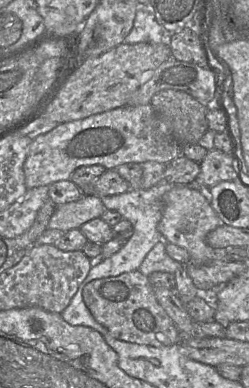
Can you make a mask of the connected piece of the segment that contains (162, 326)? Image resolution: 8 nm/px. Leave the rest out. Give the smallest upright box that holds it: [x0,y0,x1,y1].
[83,270,181,347]

